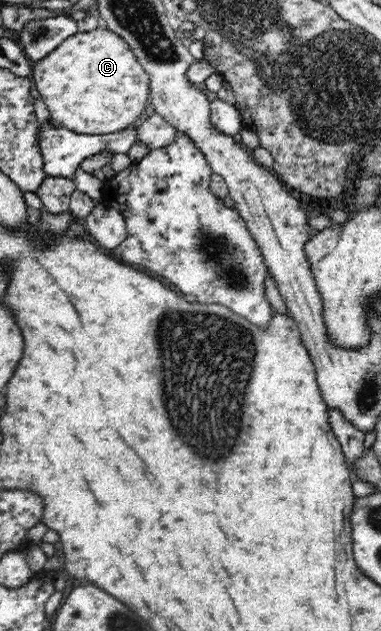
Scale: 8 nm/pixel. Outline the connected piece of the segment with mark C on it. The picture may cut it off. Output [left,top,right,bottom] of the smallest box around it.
[31,29,150,134]

